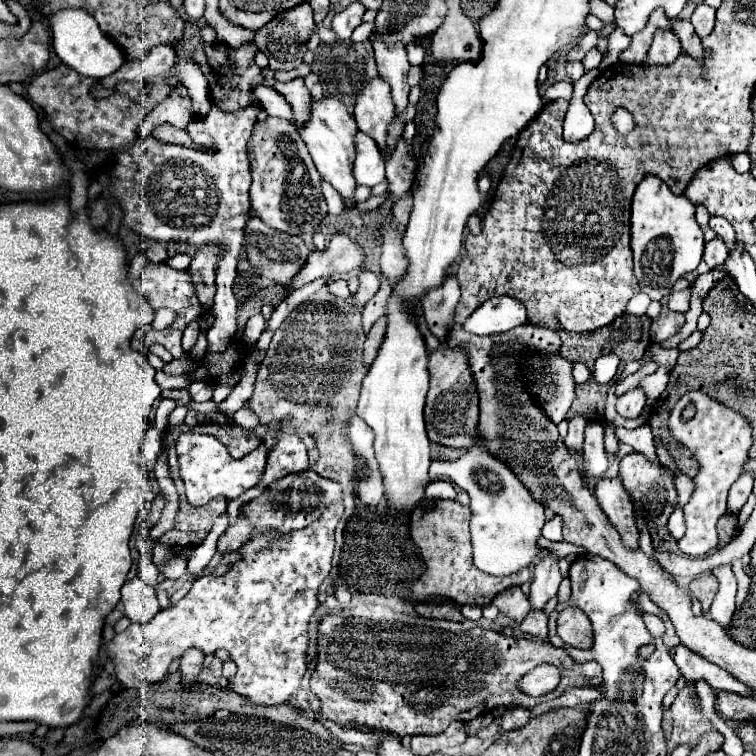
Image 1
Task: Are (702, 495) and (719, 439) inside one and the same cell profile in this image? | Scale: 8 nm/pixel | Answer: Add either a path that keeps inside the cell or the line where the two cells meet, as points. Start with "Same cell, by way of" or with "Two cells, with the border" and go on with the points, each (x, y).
Same cell, by way of (708, 475)

